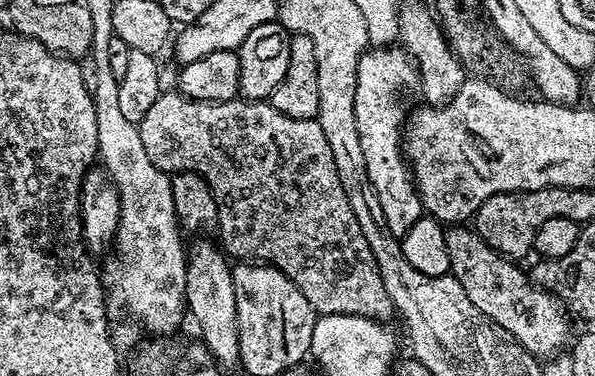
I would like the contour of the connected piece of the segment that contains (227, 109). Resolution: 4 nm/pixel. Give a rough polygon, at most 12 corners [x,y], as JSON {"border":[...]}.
{"border":[[173,88],[136,125],[231,259],[395,317],[317,120]]}

